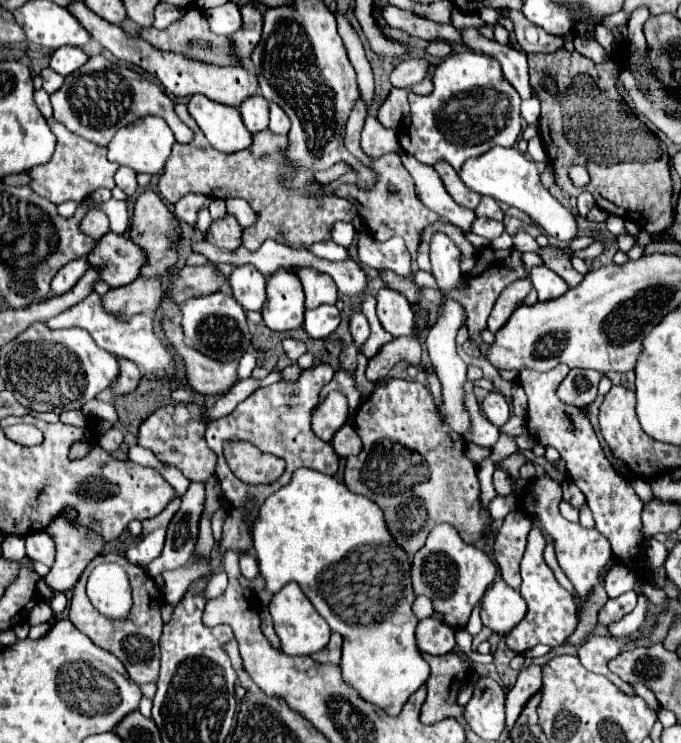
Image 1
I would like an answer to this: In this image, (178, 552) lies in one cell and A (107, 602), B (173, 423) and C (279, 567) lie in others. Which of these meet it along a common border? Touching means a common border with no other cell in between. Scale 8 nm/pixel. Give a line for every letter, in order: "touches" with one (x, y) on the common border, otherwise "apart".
A: apart
B: touches (197, 480)
C: apart

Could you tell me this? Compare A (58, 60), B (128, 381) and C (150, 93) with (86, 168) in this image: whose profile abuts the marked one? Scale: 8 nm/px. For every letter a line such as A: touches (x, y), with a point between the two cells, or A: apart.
A: apart
B: apart
C: touches (76, 133)

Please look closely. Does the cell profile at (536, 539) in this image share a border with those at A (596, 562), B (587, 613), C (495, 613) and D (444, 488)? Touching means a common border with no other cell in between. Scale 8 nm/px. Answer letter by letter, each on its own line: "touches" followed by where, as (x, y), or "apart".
A: touches (542, 531)
B: touches (576, 624)
C: touches (524, 614)
D: apart

